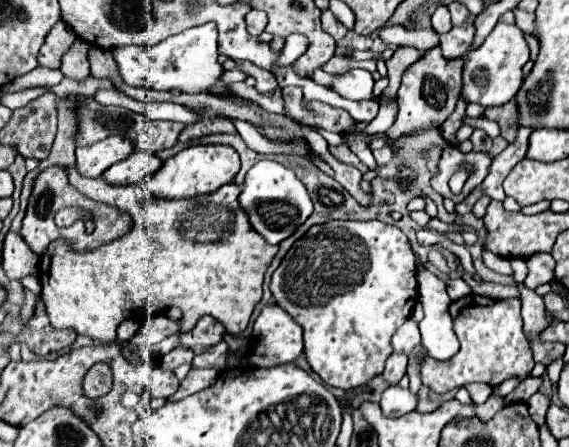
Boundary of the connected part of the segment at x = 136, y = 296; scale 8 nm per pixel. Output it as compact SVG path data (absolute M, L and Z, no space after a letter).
M68 169L68 179L74 187L78 187L80 193L90 199L105 203L120 211L126 211L134 221L134 227L120 239L92 251L92 253L74 253L64 245L62 239L56 239L50 243L46 253L40 257L40 281L42 281L42 297L46 301L46 311L50 317L50 325L54 329L68 329L72 327L76 333L86 335L96 341L116 341L116 329L124 319L138 319L144 321L150 315L162 313L170 307L178 307L184 313L182 319L182 331L190 331L196 321L202 315L212 315L224 327L230 335L240 335L250 321L250 315L256 307L256 303L262 299L262 281L268 265L272 263L272 257L276 255L278 247L264 241L262 235L258 235L252 225L248 223L248 216L238 203L240 187L234 183L222 185L216 193L206 195L202 203L214 203L222 205L228 211L236 209L234 227L218 239L218 243L190 243L186 235L182 235L182 215L194 207L188 199L180 201L168 201L168 199L156 199L148 183L142 181L138 185L108 185L102 177L88 179L82 177L76 169Z

